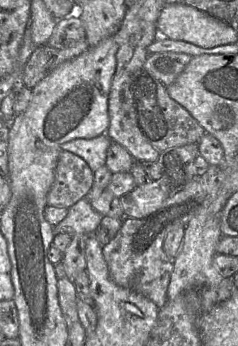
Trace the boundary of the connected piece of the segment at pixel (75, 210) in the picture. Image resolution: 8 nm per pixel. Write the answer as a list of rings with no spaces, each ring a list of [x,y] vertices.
[[[83,198],[69,208],[69,213],[64,220],[53,226],[54,234],[66,233],[71,236],[78,234],[95,235],[102,217],[92,207],[88,198]]]

